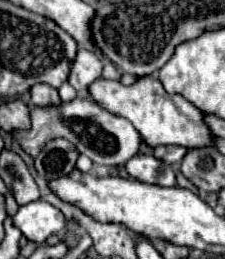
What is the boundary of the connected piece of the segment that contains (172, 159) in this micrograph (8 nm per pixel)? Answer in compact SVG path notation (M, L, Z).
M159 145L159 147L153 149L153 157L161 159L163 163L173 165L173 167L181 163L181 159L185 157L185 153L187 153L185 147L175 147L175 145Z

